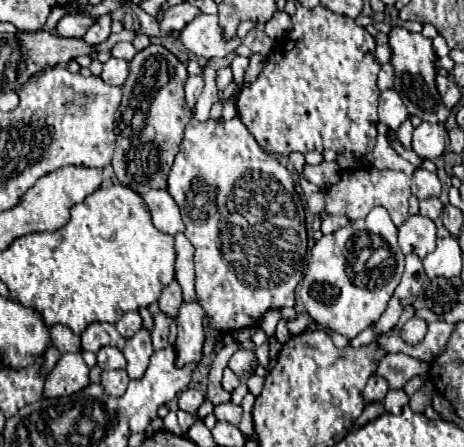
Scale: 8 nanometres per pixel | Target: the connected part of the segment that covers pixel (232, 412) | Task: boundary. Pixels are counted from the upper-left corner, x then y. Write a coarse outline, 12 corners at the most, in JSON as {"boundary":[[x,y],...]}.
{"boundary":[[224,402],[214,408],[218,420],[238,426],[242,420],[242,406]]}

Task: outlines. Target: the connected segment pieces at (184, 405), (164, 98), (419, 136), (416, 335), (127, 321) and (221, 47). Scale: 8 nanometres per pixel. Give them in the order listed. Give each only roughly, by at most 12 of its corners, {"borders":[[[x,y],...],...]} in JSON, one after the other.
{"borders":[[[184,390],[178,398],[178,406],[184,412],[196,416],[204,402],[198,390]],[[150,44],[130,62],[118,180],[166,188],[184,128],[186,66]],[[444,124],[414,128],[412,150],[434,160],[444,152]],[[410,318],[400,336],[406,344],[418,344],[426,336],[426,322]],[[126,312],[116,322],[124,338],[142,328],[138,312]],[[198,14],[180,30],[196,56],[222,58],[240,46],[224,40],[218,16]]]}

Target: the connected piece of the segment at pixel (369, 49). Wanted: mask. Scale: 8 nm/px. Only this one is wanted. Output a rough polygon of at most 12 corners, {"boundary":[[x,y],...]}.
{"boundary":[[302,8],[240,120],[266,152],[376,144],[374,36]]}

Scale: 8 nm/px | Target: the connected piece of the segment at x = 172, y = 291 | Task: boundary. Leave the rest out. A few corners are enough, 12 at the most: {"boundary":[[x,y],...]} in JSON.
{"boundary":[[176,280],[162,290],[158,306],[172,318],[182,306]]}

